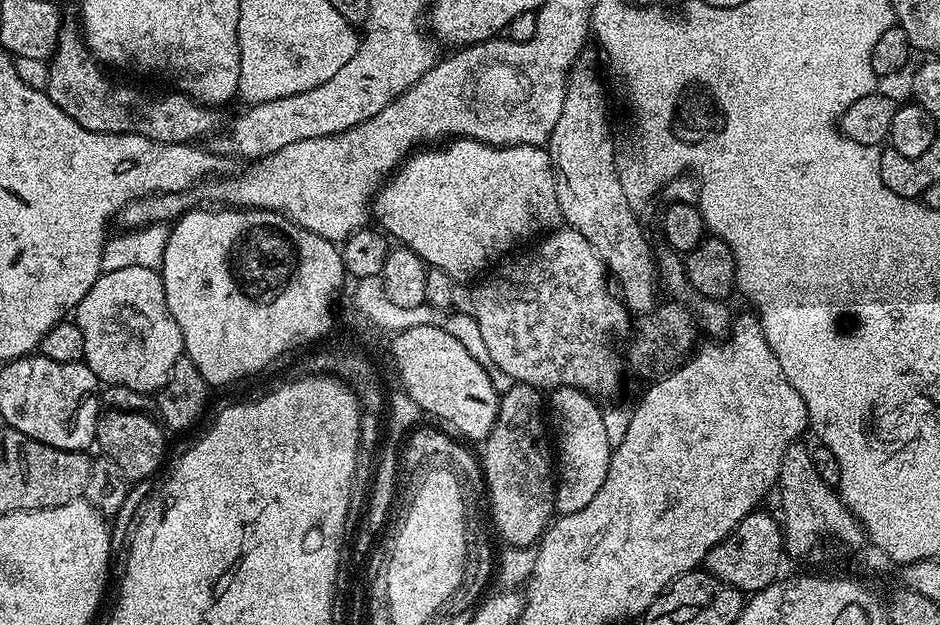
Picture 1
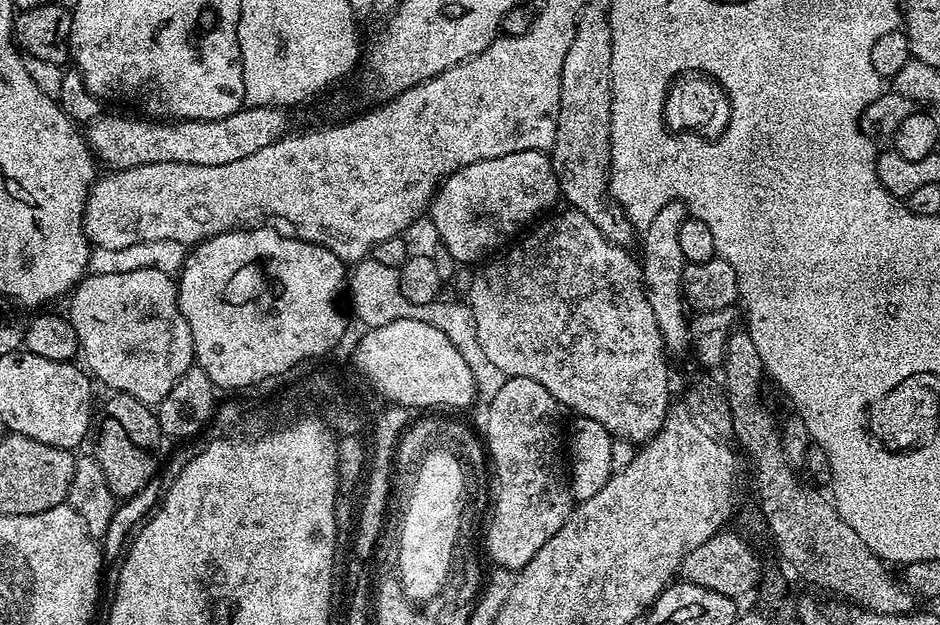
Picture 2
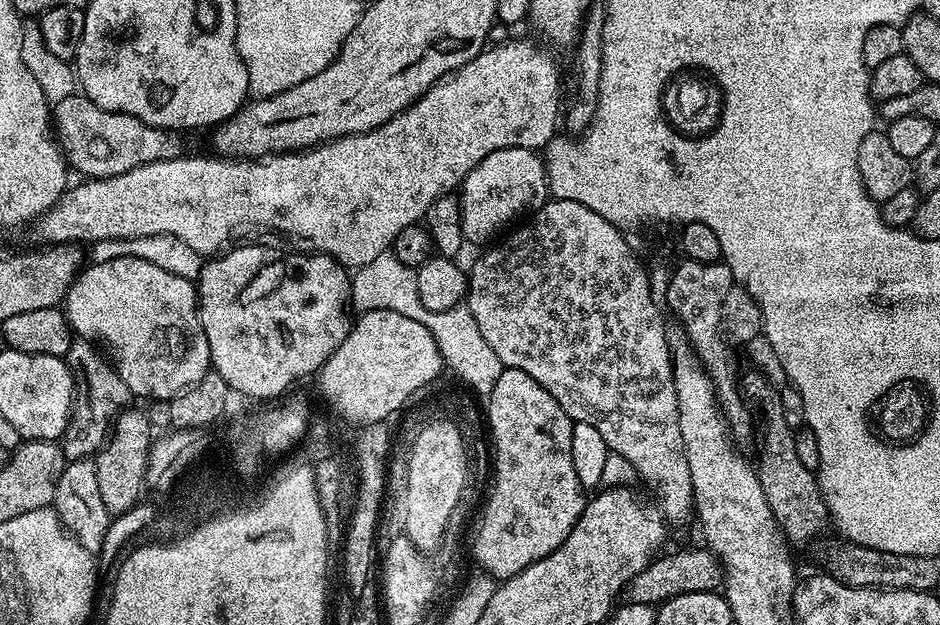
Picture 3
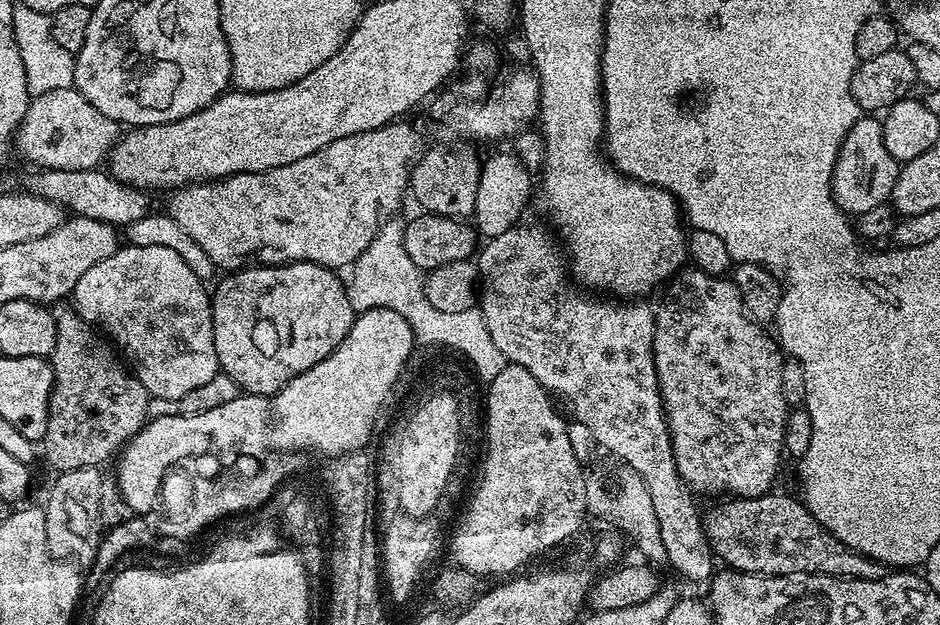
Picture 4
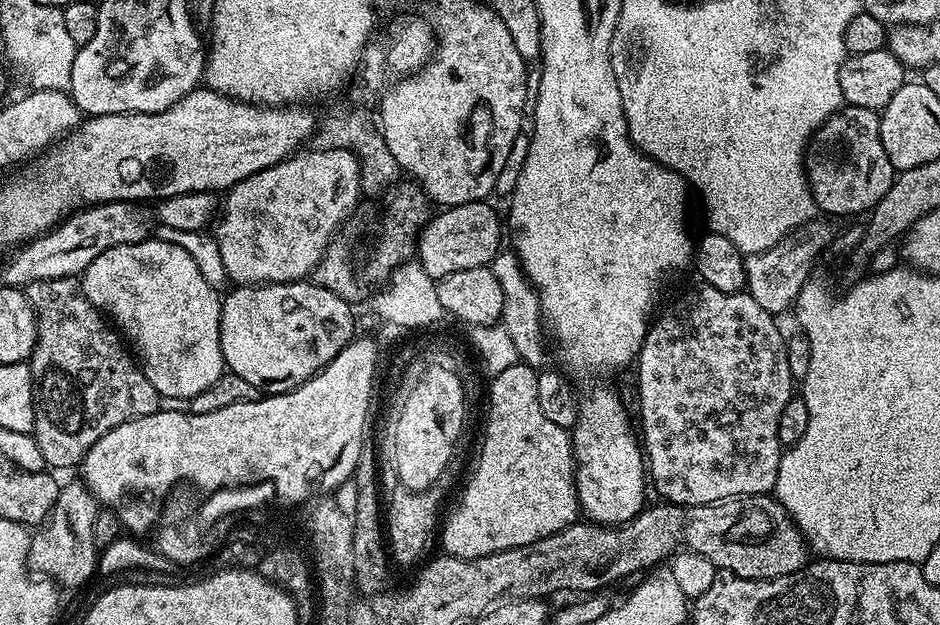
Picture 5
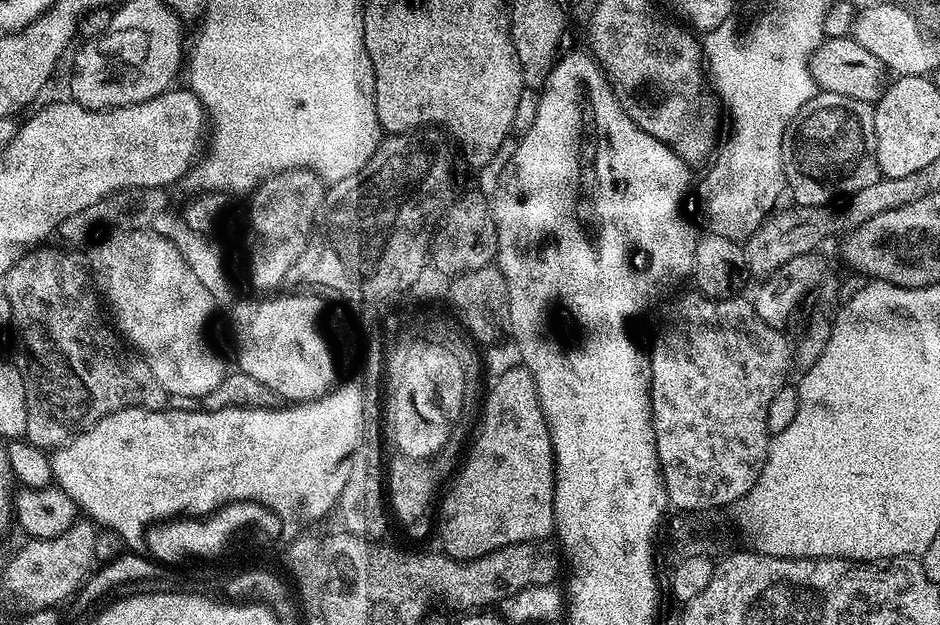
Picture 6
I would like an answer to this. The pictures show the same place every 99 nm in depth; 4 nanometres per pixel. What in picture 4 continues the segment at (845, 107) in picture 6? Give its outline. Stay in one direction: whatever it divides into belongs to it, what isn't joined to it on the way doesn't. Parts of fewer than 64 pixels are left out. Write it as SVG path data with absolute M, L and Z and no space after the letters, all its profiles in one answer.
M865 115L854 122L838 150L838 158L832 171L834 202L852 218L860 216L864 211L873 210L879 204L889 203L901 167L901 161L895 160L890 150L886 150L883 123L875 115Z

